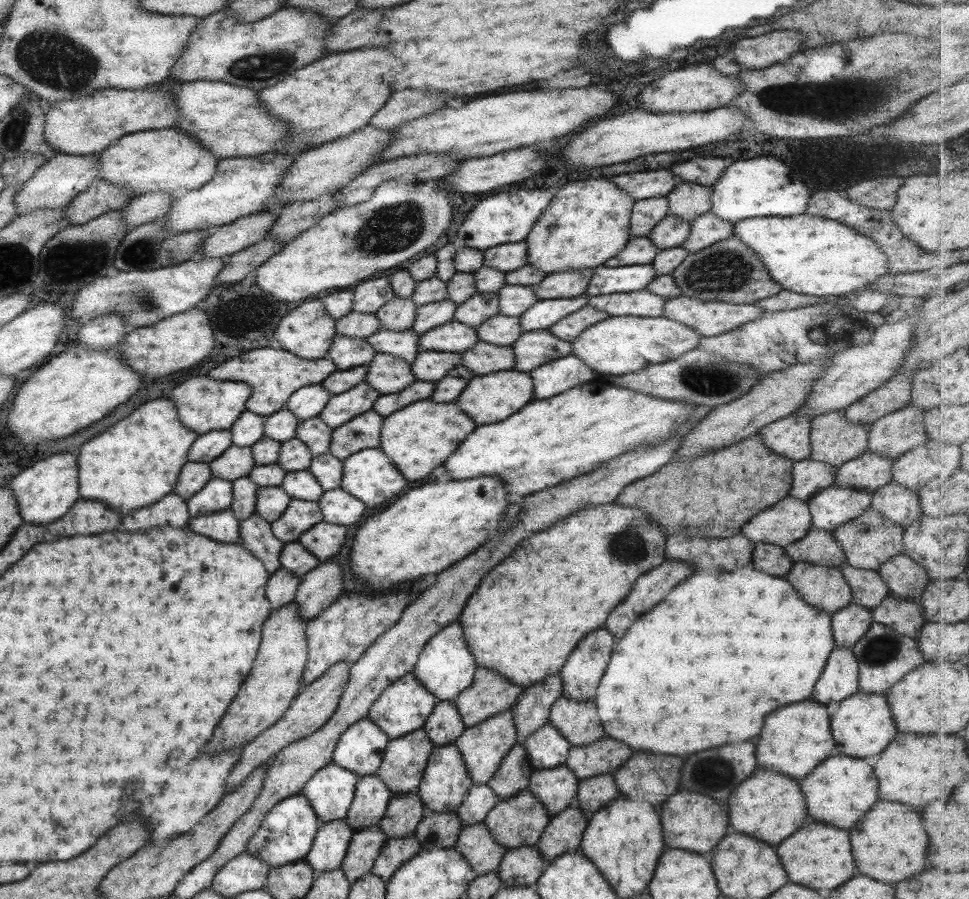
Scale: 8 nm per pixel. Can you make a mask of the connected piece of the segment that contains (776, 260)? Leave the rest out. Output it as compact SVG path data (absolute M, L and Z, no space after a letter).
M819 216L745 218L732 226L732 233L747 248L751 248L769 278L783 290L807 296L840 296L867 288L867 285L887 272L887 256L865 234Z

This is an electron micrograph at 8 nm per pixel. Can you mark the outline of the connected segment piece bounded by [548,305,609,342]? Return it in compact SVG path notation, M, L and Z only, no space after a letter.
M583 305L575 312L561 318L555 324L551 325L548 330L557 340L574 341L579 333L583 332L588 326L601 322L604 318L609 317L603 310L593 310L591 306Z

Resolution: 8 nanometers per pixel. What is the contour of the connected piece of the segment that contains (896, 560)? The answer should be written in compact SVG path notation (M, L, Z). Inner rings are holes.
M903 555L892 557L876 572L887 585L888 595L907 601L917 601L930 581L923 567Z

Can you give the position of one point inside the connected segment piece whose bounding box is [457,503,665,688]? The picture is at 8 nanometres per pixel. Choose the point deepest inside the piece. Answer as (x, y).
(527, 613)

